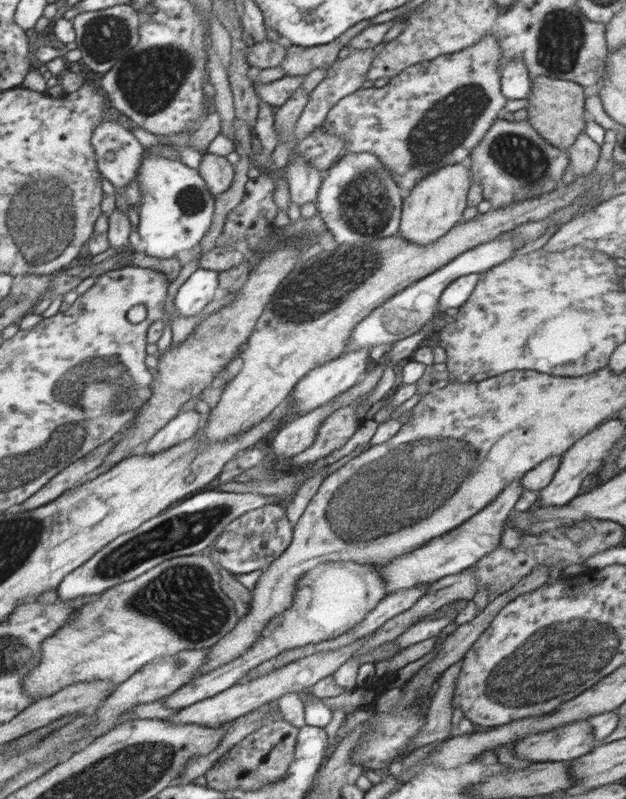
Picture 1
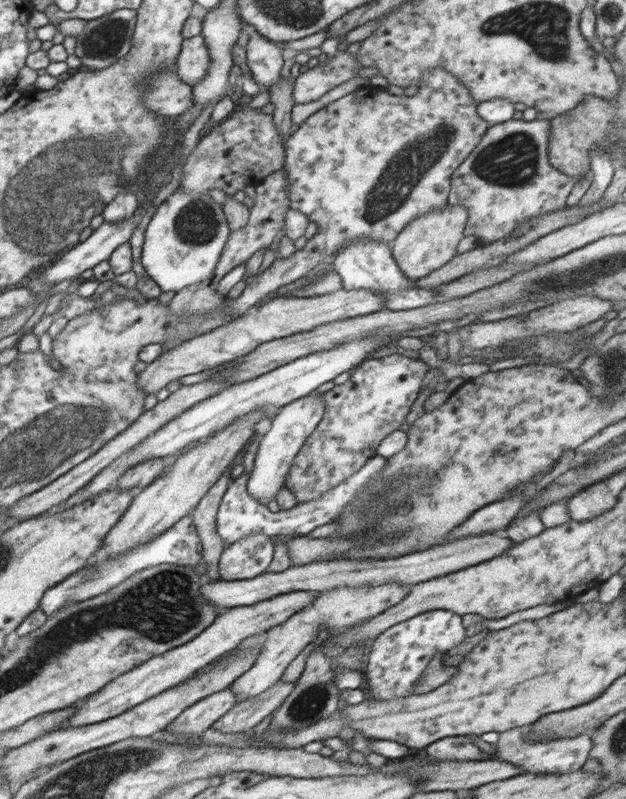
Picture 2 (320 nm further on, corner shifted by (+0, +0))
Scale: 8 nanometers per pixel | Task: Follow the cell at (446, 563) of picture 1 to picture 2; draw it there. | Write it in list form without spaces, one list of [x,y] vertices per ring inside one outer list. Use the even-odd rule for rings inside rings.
[[[387,582],[378,585],[365,584],[358,588],[346,586],[320,592],[319,597],[312,604],[292,615],[286,622],[267,631],[267,639],[258,653],[255,663],[229,688],[232,689],[232,693],[236,693],[235,697],[238,702],[262,695],[274,684],[277,684],[282,678],[284,670],[288,668],[288,664],[302,652],[303,648],[316,639],[318,630],[322,630],[322,626],[327,629],[341,626],[352,627],[378,616],[387,608],[398,604],[411,589],[410,584]]]

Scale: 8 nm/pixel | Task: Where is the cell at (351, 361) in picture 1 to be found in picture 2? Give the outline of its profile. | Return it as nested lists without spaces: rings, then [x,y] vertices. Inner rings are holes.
[[[316,393],[298,398],[296,401],[277,410],[274,418],[272,418],[270,430],[260,440],[254,467],[249,474],[248,490],[250,496],[253,496],[262,504],[267,505],[280,492],[280,489],[285,486],[290,465],[293,464],[293,460],[302,449],[302,446],[322,421],[324,416],[322,395],[322,393]]]

